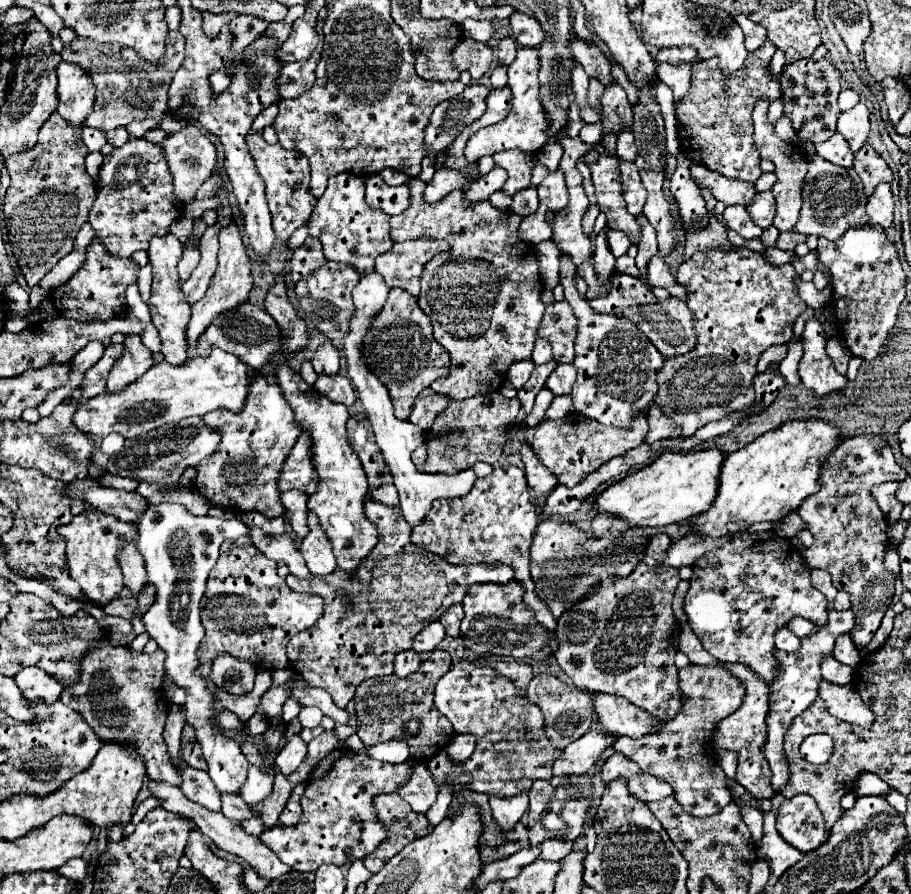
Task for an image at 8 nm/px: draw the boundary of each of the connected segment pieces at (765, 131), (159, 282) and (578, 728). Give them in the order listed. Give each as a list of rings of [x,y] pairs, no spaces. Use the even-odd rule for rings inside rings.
[[[760,99],[754,107],[754,143],[756,143],[756,149],[760,153],[762,159],[768,159],[774,163],[774,173],[778,177],[778,181],[774,183],[772,187],[772,193],[774,193],[774,199],[776,199],[776,217],[774,217],[774,225],[780,229],[780,231],[790,231],[796,221],[798,221],[798,211],[800,211],[800,205],[802,205],[802,183],[804,183],[804,175],[808,171],[806,167],[806,155],[800,151],[800,145],[794,145],[794,143],[786,143],[782,139],[778,139],[774,135],[774,127],[766,121],[766,111],[768,111],[768,105],[770,101],[768,99]]]
[[[168,233],[164,237],[152,237],[150,247],[148,247],[148,257],[154,267],[154,283],[152,283],[152,297],[148,299],[148,307],[150,307],[152,321],[162,339],[164,359],[172,365],[182,365],[188,357],[188,345],[186,345],[184,333],[186,333],[186,325],[190,319],[190,305],[186,303],[186,299],[178,287],[176,263],[180,259],[180,255],[182,255],[182,243],[172,233]]]
[[[540,673],[528,685],[528,699],[542,709],[542,713],[544,713],[544,731],[552,739],[554,747],[564,749],[570,741],[574,741],[574,739],[582,737],[584,733],[588,733],[590,723],[594,719],[594,711],[592,711],[592,699],[586,691],[570,687],[570,685],[562,683],[560,679],[552,677],[552,675]]]

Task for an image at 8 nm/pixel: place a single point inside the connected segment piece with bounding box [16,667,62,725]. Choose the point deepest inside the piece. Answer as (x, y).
(41, 690)

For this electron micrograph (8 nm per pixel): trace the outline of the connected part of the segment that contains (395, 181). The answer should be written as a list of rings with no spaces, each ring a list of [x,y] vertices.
[[[386,169],[380,173],[380,177],[390,183],[390,185],[400,185],[400,183],[406,183],[408,181],[408,175],[406,173],[400,173],[400,171],[392,171],[392,169]]]

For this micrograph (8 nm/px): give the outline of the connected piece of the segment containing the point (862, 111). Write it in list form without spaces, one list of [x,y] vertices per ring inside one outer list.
[[[858,103],[854,109],[842,113],[838,119],[838,131],[844,135],[844,139],[848,141],[854,153],[866,143],[866,137],[870,131],[868,115],[870,115],[868,107],[864,103]]]

